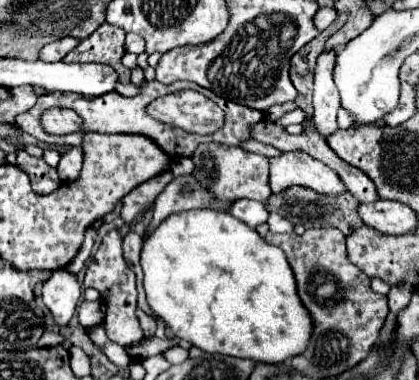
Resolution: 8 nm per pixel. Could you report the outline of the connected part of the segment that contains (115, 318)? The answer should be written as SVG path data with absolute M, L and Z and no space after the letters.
M110 231L104 239L102 245L98 247L98 251L94 253L88 269L86 269L86 279L84 279L84 287L94 287L100 293L100 299L104 301L106 307L106 317L104 317L104 327L108 333L108 339L122 345L122 347L130 347L136 345L144 339L144 331L138 323L136 317L136 275L126 267L124 257L122 257L122 237L118 235L118 231Z

